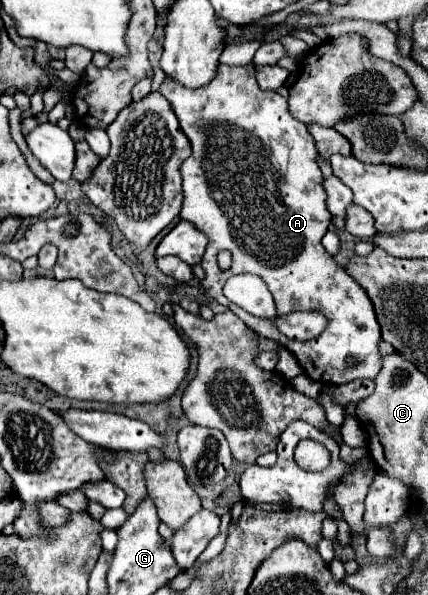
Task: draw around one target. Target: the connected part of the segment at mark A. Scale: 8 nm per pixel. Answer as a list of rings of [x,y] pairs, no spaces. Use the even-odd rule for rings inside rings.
[[[218,64],[218,76],[214,76],[214,82],[208,82],[198,90],[186,90],[184,86],[178,86],[174,78],[166,78],[160,86],[160,94],[172,104],[180,128],[192,144],[190,158],[186,158],[180,166],[184,188],[180,218],[192,222],[200,232],[208,236],[208,248],[200,262],[206,272],[206,276],[200,280],[200,288],[206,292],[206,296],[230,308],[258,334],[272,338],[288,348],[296,356],[302,370],[316,382],[340,386],[358,378],[376,378],[376,374],[382,370],[382,354],[378,350],[382,336],[374,306],[366,290],[362,290],[362,286],[358,286],[358,282],[354,282],[354,278],[350,278],[350,274],[346,274],[346,270],[322,246],[322,236],[328,232],[332,214],[326,210],[326,190],[322,186],[322,172],[316,164],[318,154],[314,154],[314,138],[306,130],[306,124],[298,122],[288,112],[288,100],[278,92],[260,90],[256,84],[254,66],[250,64]],[[218,250],[232,252],[232,268],[226,272],[222,272],[216,264]],[[244,272],[258,274],[266,282],[274,296],[278,316],[302,308],[320,308],[328,318],[326,330],[314,340],[294,342],[286,338],[272,320],[254,318],[246,310],[240,310],[222,294],[222,286],[230,276]],[[348,360],[354,360],[356,364],[350,366]]]

